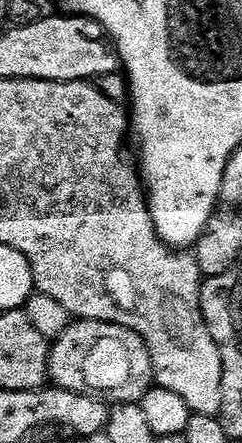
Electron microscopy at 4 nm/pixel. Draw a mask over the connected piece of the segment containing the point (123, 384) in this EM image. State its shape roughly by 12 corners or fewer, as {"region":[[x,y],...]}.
{"region":[[68,322],[47,373],[61,391],[140,403],[155,383],[136,331]]}

